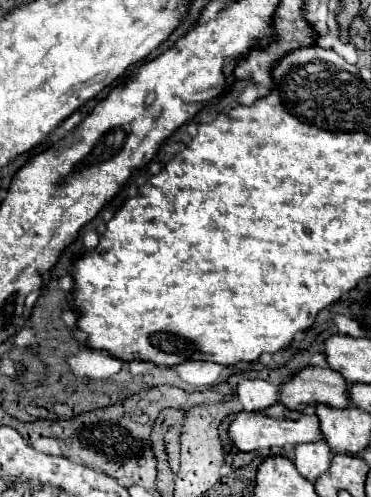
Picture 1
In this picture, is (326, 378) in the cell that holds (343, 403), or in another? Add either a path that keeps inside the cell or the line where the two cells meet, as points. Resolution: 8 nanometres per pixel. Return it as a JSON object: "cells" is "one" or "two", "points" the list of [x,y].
{"cells":"one","points":[[341,401],[341,384]]}

